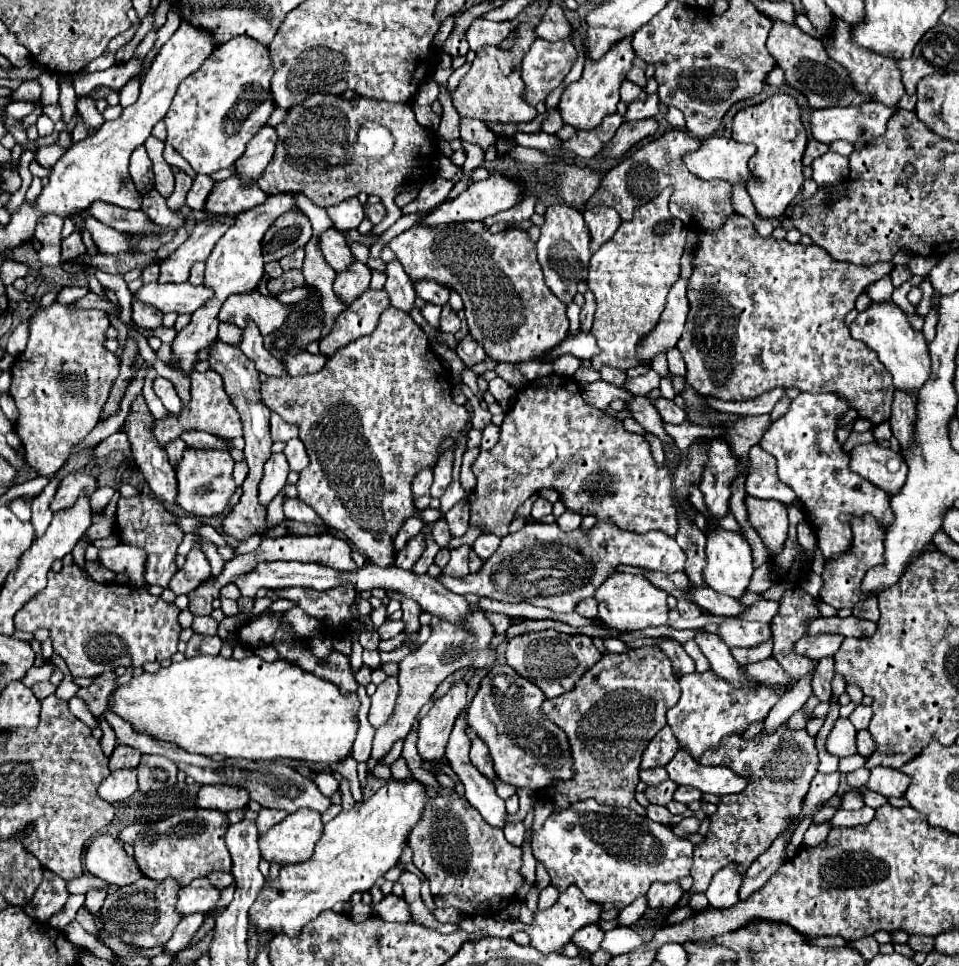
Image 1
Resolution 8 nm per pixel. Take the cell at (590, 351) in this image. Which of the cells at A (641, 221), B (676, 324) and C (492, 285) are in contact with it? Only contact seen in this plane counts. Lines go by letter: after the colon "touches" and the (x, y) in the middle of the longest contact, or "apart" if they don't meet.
A: touches (596, 346)
B: apart
C: touches (556, 345)

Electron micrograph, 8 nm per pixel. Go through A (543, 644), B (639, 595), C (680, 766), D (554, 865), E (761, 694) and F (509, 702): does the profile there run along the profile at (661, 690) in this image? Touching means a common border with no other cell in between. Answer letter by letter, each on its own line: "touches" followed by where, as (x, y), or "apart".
A: touches (576, 681)
B: apart
C: apart
D: touches (602, 804)
E: touches (676, 703)
F: touches (568, 742)

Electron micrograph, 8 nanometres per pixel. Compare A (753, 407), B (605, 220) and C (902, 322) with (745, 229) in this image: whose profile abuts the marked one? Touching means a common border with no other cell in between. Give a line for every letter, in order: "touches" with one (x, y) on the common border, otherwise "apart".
A: touches (743, 400)
B: apart
C: touches (876, 356)

